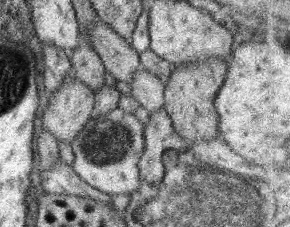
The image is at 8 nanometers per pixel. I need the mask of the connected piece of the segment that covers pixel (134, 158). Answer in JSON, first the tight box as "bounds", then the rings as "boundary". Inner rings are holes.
{"bounds":[70,108,145,195],"boundary":[[[115,108],[103,115],[93,114],[84,125],[83,131],[70,141],[73,150],[72,168],[87,186],[107,194],[131,195],[138,190],[140,173],[138,161],[145,149],[144,124],[135,113]]]}

